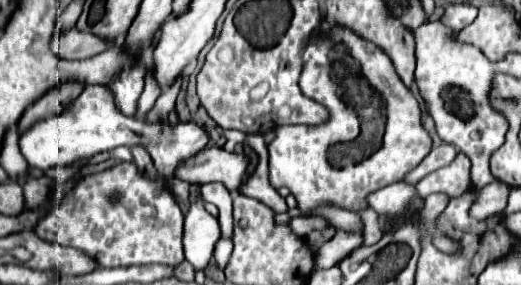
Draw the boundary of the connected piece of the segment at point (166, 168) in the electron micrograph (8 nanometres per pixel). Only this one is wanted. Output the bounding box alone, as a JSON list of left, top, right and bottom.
[20,85,208,177]

